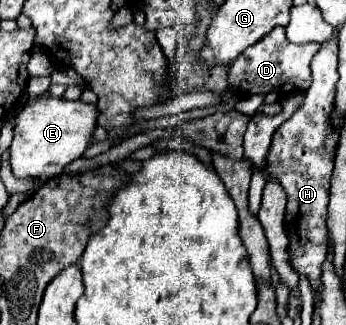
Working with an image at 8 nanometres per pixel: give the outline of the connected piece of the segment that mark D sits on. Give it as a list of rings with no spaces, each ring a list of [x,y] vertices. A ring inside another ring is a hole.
[[[275,27],[275,31],[267,35],[267,39],[261,39],[259,43],[255,43],[255,47],[243,51],[243,55],[239,55],[239,59],[229,65],[229,73],[227,73],[229,87],[235,87],[241,97],[255,93],[265,95],[271,91],[285,91],[285,93],[307,91],[311,85],[309,63],[317,49],[319,45],[315,43],[307,43],[307,45],[287,43],[287,37],[283,35],[283,27]]]

